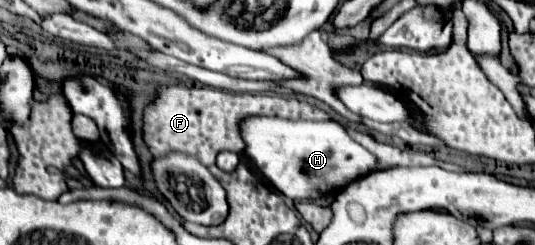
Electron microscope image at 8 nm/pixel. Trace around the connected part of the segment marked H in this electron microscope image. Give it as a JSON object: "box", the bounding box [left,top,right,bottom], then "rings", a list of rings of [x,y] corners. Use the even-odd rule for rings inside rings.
{"box":[240,118,377,202],"rings":[[[247,118],[240,124],[241,136],[246,143],[245,155],[273,188],[293,202],[317,200],[321,196],[339,192],[351,182],[377,172],[377,158],[357,144],[333,120],[283,120],[283,118]]]}

